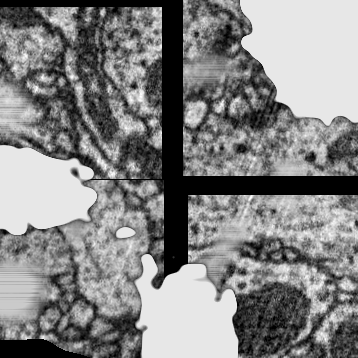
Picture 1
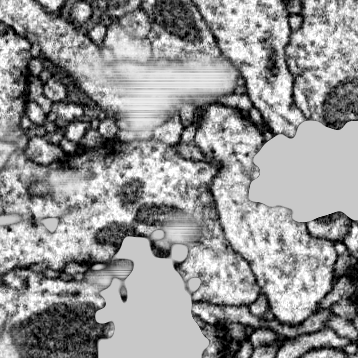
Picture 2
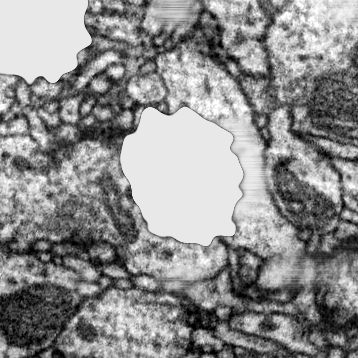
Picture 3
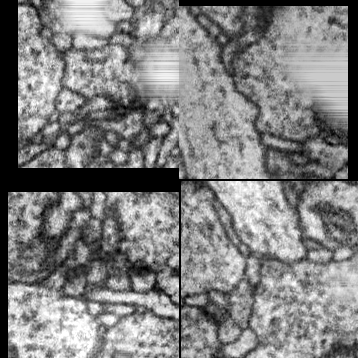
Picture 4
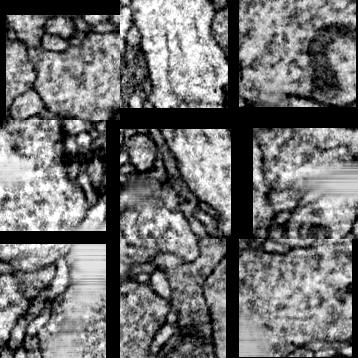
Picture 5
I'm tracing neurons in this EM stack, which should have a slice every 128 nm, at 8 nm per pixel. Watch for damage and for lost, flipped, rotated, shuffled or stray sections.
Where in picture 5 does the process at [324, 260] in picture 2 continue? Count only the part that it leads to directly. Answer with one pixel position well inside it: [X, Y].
[189, 72]

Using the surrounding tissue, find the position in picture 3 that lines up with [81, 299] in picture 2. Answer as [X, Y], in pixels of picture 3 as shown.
[55, 275]

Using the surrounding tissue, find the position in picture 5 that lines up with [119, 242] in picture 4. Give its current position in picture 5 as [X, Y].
[72, 202]

